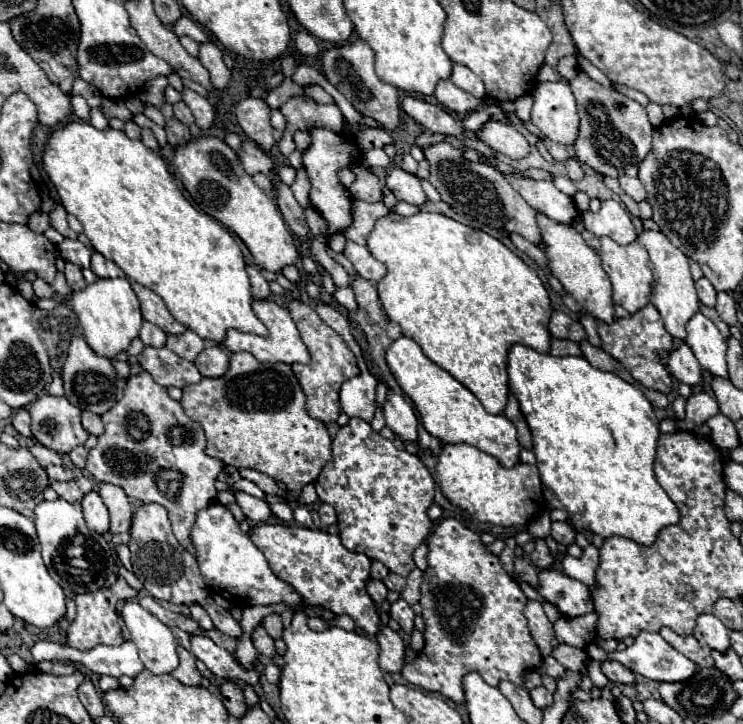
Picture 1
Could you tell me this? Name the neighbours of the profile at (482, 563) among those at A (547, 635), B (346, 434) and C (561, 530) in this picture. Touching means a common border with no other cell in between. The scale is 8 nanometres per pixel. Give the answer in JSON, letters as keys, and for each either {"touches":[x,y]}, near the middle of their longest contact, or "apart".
{"A":{"touches":[529,630]},"B":{"touches":[430,533]},"C":"apart"}

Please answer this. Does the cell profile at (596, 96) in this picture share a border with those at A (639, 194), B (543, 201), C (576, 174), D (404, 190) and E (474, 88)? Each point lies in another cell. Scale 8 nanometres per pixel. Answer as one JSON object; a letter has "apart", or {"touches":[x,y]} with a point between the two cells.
{"A":{"touches":[627,176]},"B":"apart","C":{"touches":[581,163]},"D":"apart","E":"apart"}

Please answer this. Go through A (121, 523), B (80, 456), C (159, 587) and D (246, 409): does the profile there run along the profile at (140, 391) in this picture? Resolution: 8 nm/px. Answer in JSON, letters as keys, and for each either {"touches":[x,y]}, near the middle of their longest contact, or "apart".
{"A":{"touches":[120,487]},"B":{"touches":[85,461]},"C":{"touches":[170,525]},"D":{"touches":[203,432]}}

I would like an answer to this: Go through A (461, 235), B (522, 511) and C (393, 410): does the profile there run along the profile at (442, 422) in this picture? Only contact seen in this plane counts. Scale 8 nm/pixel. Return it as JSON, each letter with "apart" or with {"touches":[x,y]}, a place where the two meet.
{"A":{"touches":[451,375]},"B":{"touches":[482,451]},"C":{"touches":[413,408]}}

